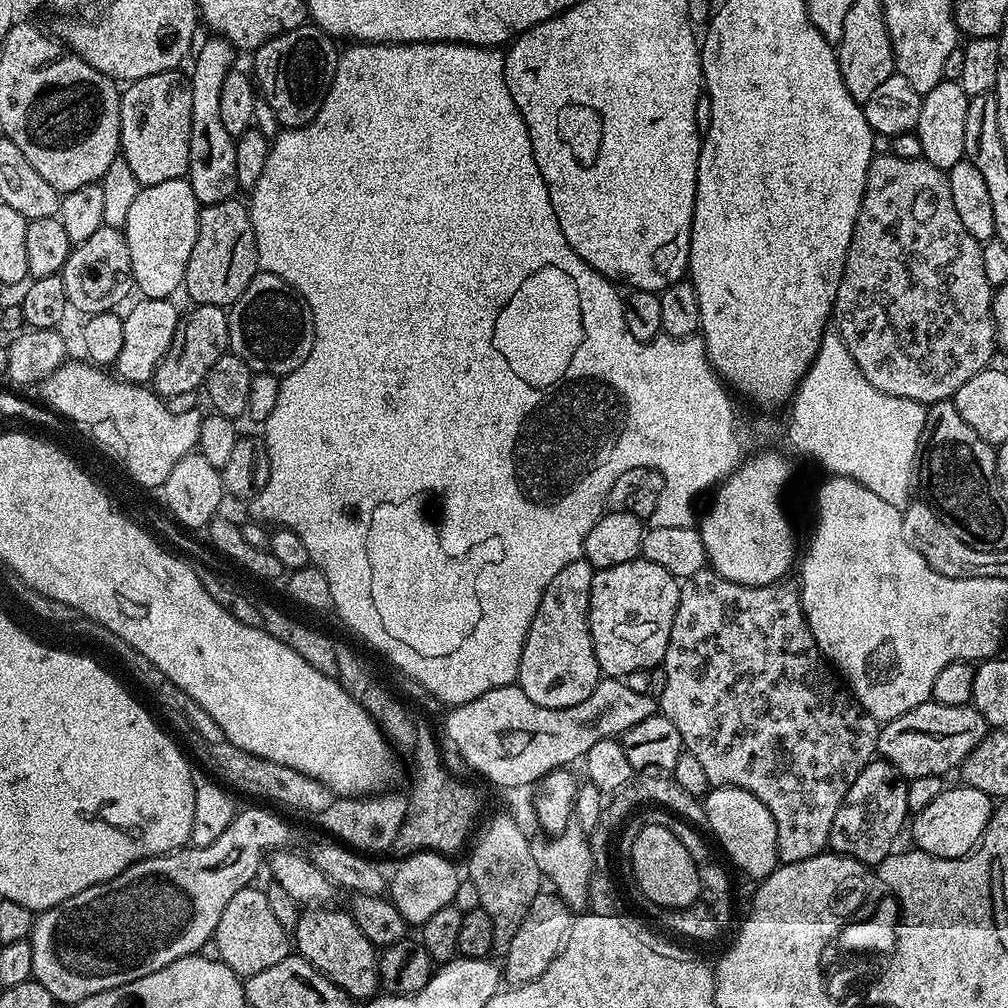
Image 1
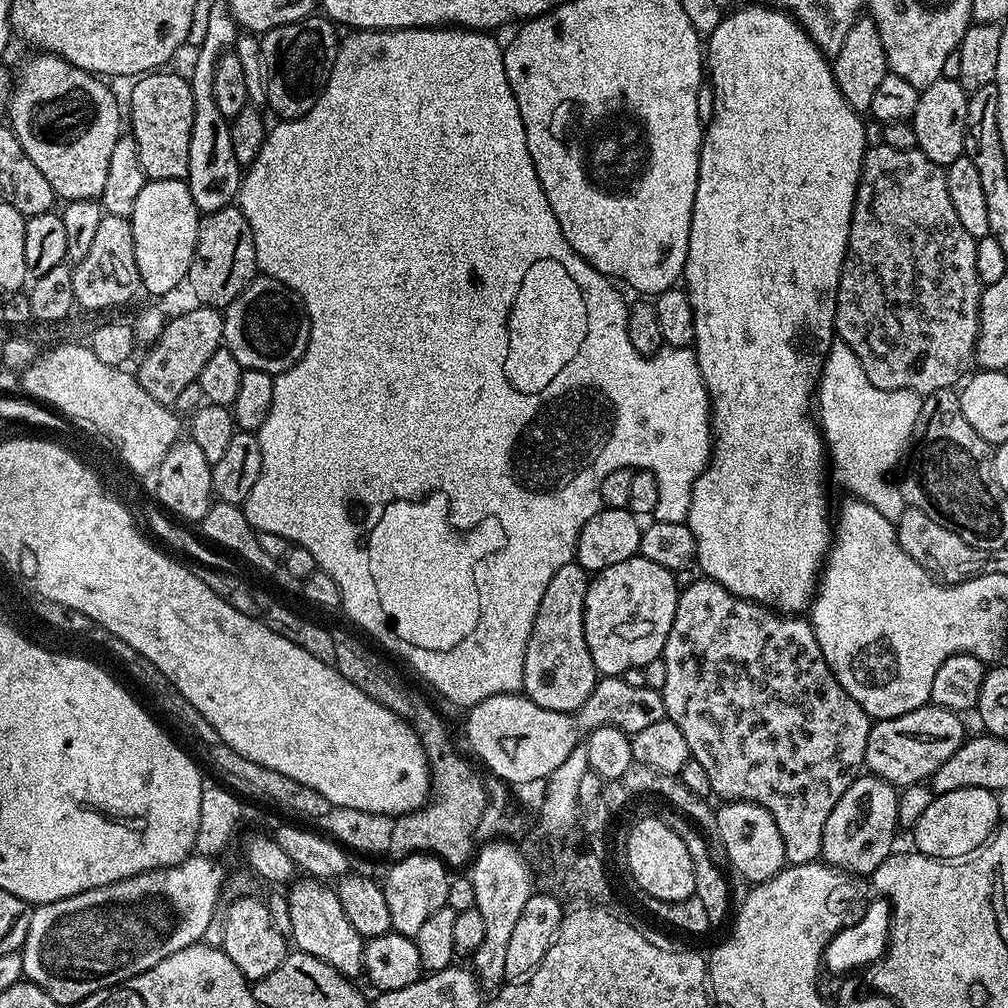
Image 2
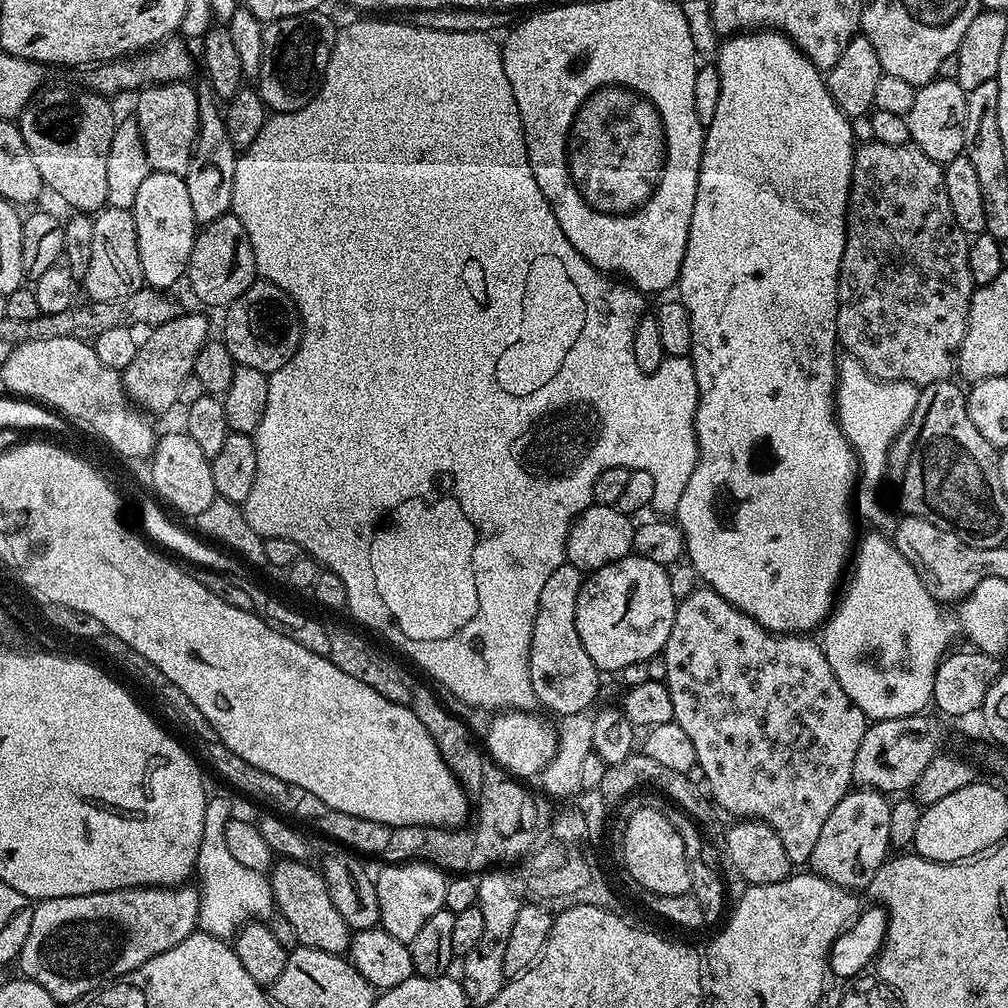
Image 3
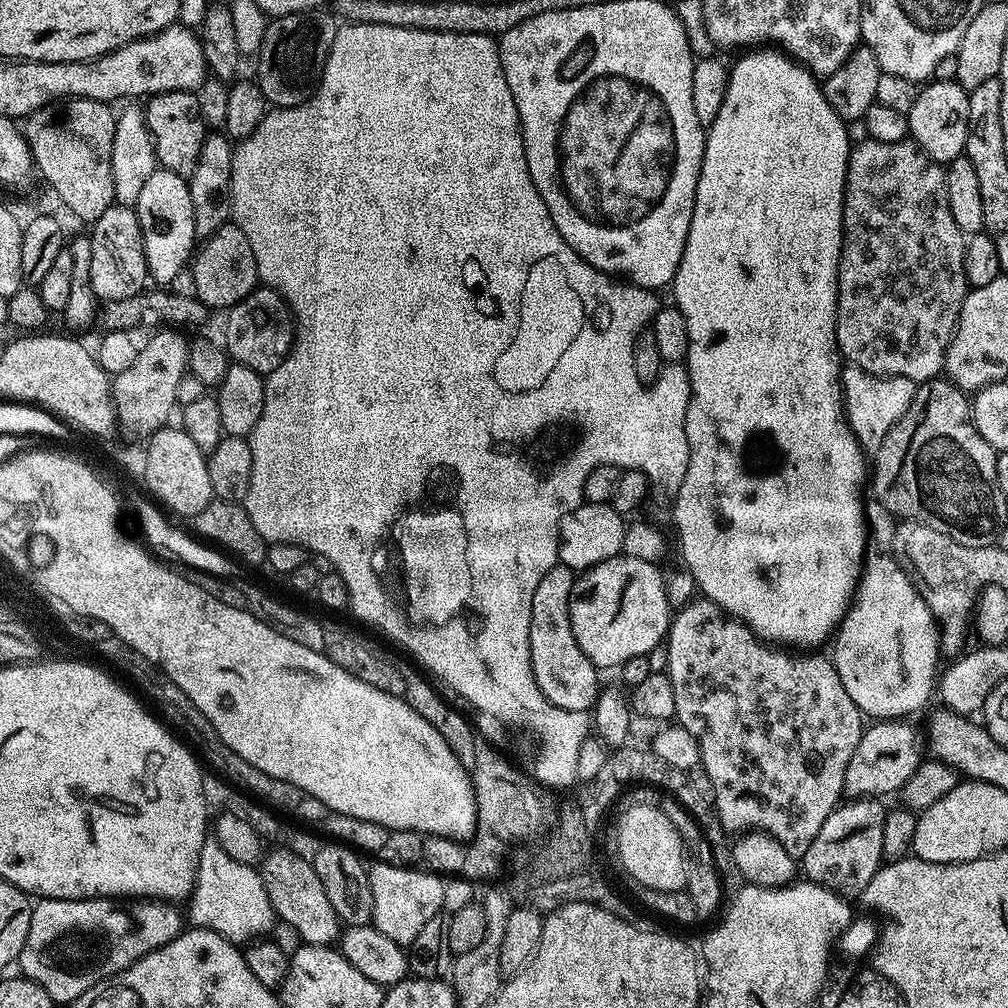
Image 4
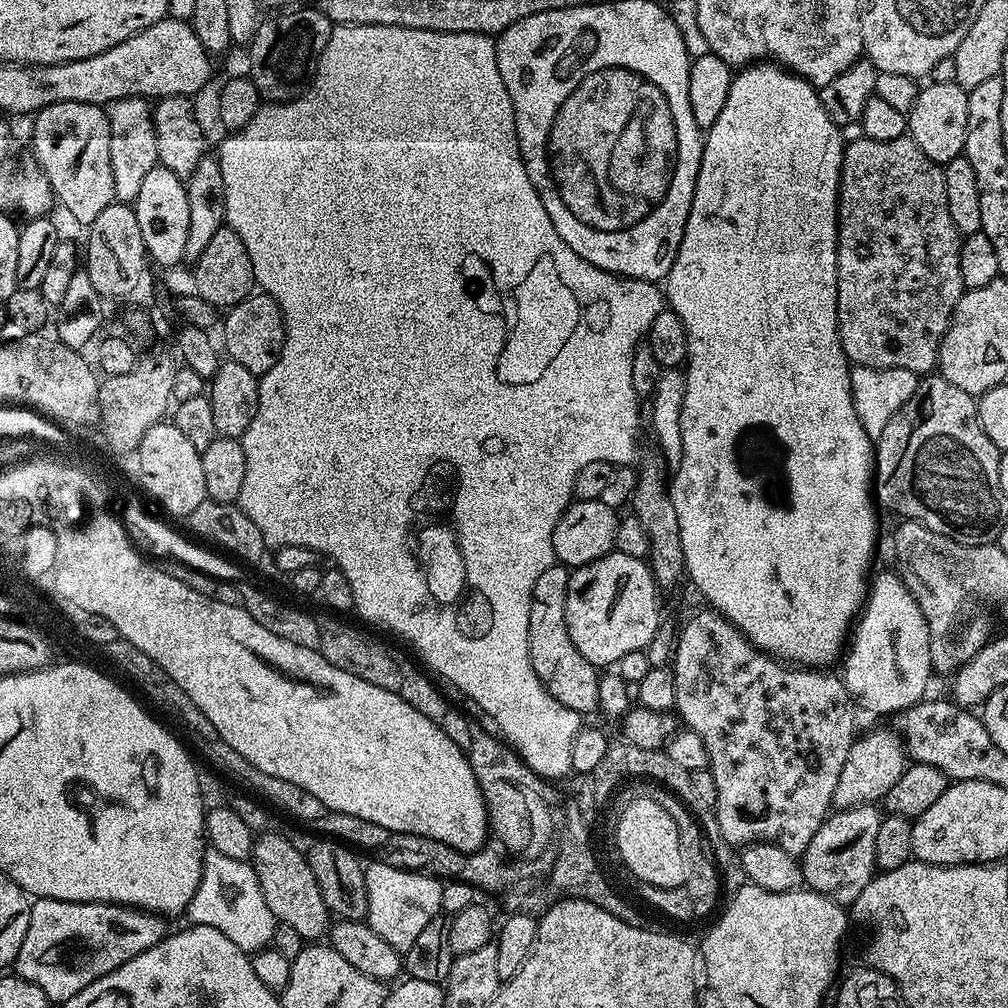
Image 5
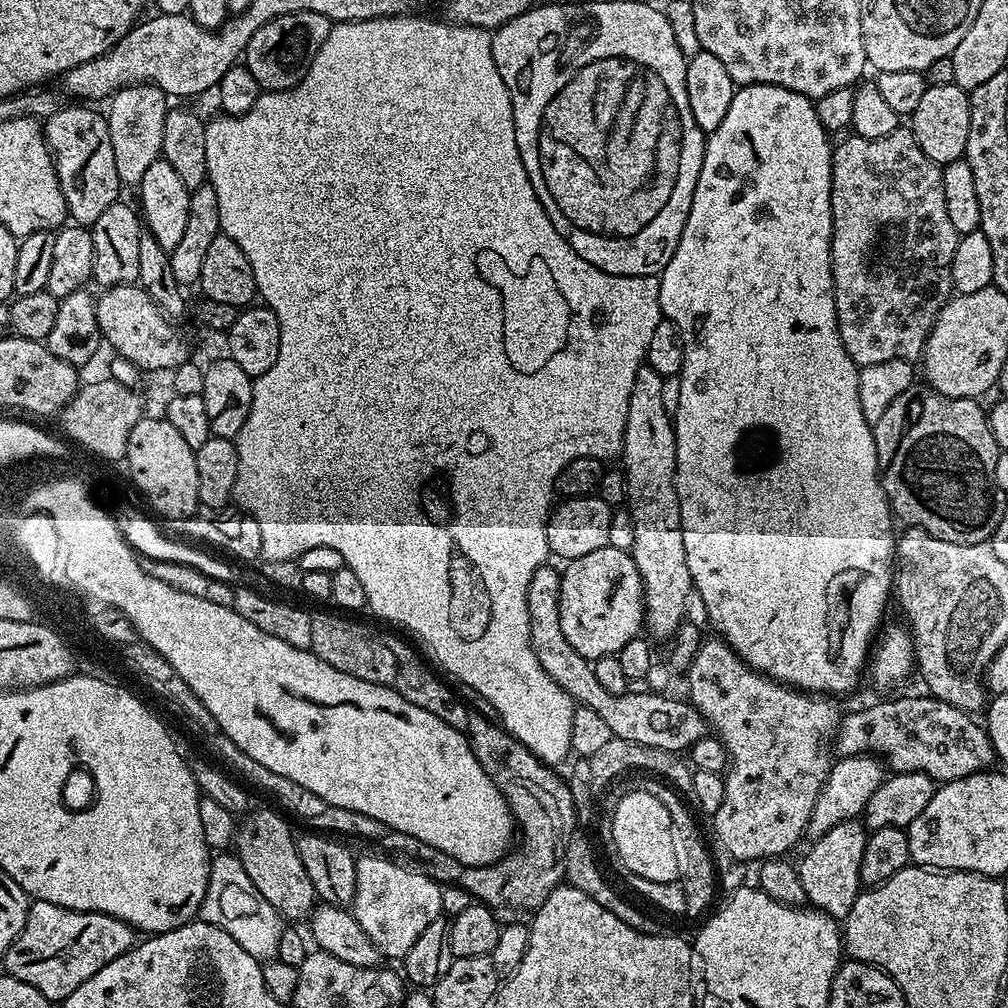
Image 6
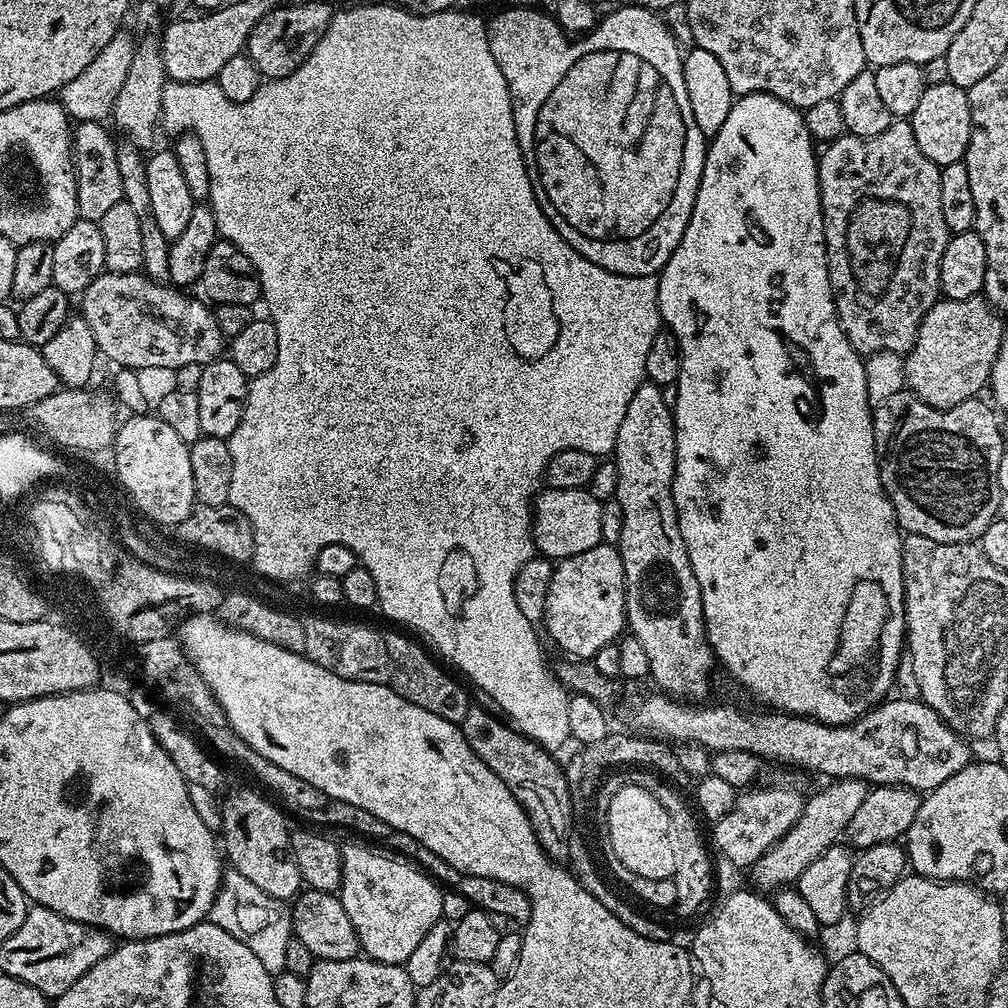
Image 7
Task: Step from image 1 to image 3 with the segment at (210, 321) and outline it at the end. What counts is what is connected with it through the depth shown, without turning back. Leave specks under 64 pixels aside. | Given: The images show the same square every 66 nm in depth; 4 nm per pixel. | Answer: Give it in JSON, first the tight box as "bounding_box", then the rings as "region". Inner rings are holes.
{"bounding_box":[122,312,210,413],"region":[[[188,312],[175,316],[170,322],[160,324],[147,333],[148,341],[141,343],[134,356],[134,360],[122,371],[124,391],[145,413],[168,412],[172,407],[177,407],[178,390],[182,390],[182,382],[193,375],[195,370],[195,359],[199,352],[210,340],[208,335],[208,320],[200,312]]]}

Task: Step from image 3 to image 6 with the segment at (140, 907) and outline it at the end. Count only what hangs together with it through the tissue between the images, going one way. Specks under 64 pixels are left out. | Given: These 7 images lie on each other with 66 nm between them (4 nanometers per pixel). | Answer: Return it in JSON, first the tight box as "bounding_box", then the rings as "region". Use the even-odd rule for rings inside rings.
{"bounding_box":[2,900,137,1002],"region":[[[32,900],[28,905],[26,926],[22,926],[22,934],[14,938],[10,950],[6,950],[6,954],[2,957],[3,971],[34,986],[34,990],[38,990],[47,1000],[59,1002],[74,994],[74,990],[78,990],[78,986],[82,986],[86,978],[94,978],[94,974],[98,974],[98,970],[102,970],[106,962],[114,962],[114,958],[130,951],[137,940],[137,933],[130,925],[110,914],[75,912],[69,908],[54,906],[54,902]]]}

